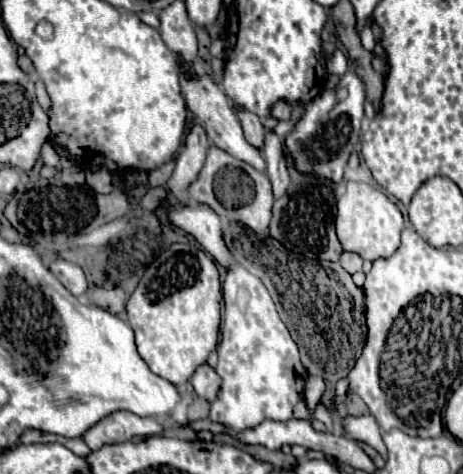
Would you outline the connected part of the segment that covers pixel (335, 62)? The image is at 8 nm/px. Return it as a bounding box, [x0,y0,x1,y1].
[327,51,348,75]

